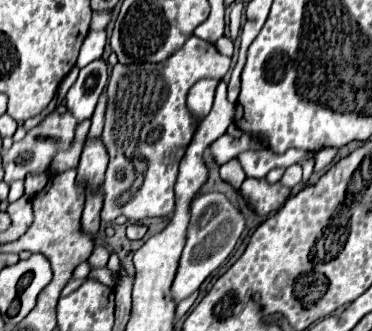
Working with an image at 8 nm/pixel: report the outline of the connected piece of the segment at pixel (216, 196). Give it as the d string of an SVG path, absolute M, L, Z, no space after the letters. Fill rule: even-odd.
M221 192L200 194L192 202L192 218L188 226L186 248L180 258L180 268L172 284L172 296L176 302L190 296L200 284L230 256L245 229L241 211ZM225 233L225 234L224 234Z

